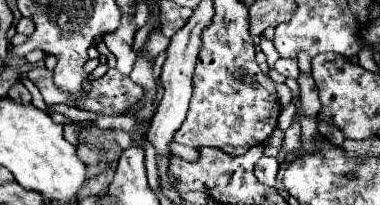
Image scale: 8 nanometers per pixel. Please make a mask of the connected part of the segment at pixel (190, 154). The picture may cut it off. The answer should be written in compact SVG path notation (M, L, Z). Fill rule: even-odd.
M176 142L170 144L170 149L172 154L180 156L189 162L196 162L199 159L199 154L195 149L182 146Z

